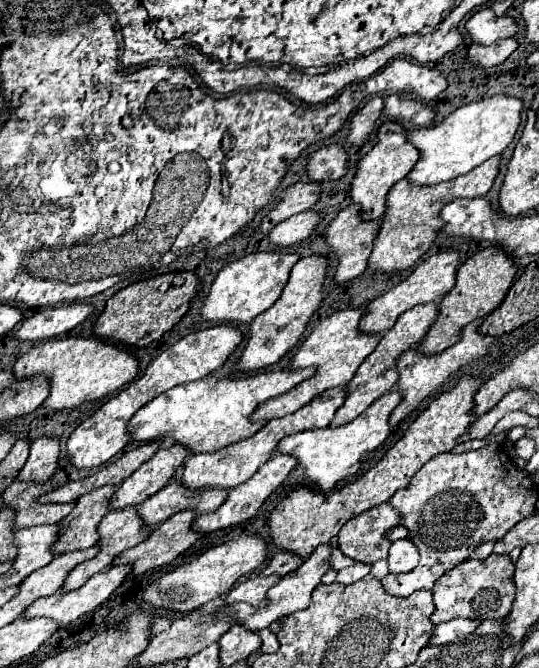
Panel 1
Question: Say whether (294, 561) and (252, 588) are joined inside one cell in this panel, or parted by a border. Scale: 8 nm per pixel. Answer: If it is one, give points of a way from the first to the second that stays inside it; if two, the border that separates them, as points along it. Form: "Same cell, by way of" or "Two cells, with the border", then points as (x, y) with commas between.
Two cells, with the border (258, 572), (259, 575), (265, 577), (271, 576), (272, 574), (277, 574), (281, 577)

